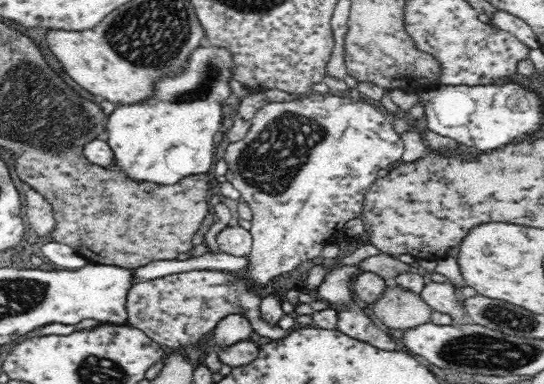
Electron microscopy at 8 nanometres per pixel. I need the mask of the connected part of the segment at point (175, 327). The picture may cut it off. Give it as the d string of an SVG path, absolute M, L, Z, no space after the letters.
M189 270L186 272L177 272L168 274L162 278L154 280L138 281L130 288L126 300L126 312L128 318L126 323L133 328L142 330L151 339L154 339L159 345L178 349L187 345L198 343L204 336L210 333L216 324L229 314L242 314L248 319L251 329L260 336L266 336L271 340L278 340L289 334L289 331L282 330L279 324L269 324L268 320L260 313L261 297L260 292L248 279L244 279L243 274L233 274L221 270Z

